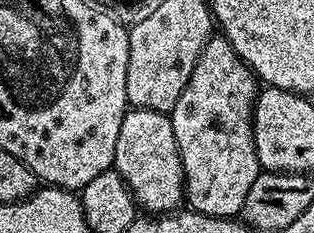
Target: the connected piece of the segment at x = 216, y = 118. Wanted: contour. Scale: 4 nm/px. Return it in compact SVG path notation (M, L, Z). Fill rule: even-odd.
M210 37L193 75L189 75L189 83L185 83L185 91L181 91L181 99L177 99L177 107L169 115L181 155L185 201L194 212L210 217L242 214L245 195L261 172L251 126L256 96L257 78L251 68L233 51L226 37Z

